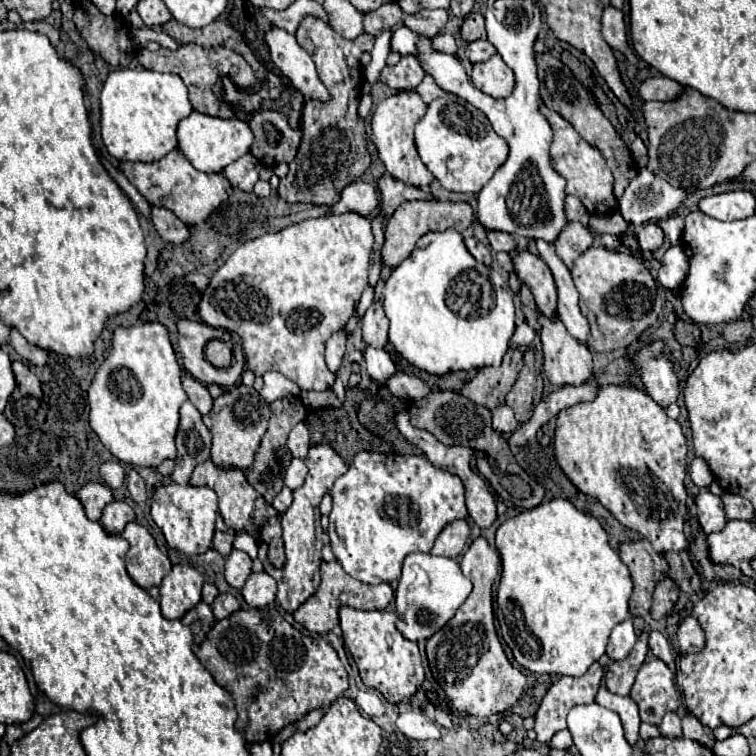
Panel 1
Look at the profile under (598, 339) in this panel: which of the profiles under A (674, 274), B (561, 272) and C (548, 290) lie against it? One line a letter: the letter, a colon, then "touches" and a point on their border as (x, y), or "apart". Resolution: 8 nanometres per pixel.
A: touches (657, 284)
B: touches (579, 306)
C: apart

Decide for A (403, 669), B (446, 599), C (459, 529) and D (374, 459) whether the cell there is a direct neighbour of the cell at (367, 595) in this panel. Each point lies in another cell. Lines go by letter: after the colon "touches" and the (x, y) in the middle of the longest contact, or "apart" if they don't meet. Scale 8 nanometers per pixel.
A: touches (357, 608)
B: touches (393, 594)
C: apart
D: touches (358, 579)

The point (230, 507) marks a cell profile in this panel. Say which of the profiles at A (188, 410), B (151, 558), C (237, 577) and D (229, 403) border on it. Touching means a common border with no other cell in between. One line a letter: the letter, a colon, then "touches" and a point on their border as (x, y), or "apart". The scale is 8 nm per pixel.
A: touches (194, 469)
B: apart
C: apart
D: touches (225, 468)

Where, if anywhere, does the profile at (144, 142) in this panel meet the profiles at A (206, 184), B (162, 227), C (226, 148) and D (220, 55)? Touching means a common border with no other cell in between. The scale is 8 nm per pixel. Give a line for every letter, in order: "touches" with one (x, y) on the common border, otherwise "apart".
A: touches (148, 161)
B: apart
C: touches (177, 128)
D: touches (186, 88)

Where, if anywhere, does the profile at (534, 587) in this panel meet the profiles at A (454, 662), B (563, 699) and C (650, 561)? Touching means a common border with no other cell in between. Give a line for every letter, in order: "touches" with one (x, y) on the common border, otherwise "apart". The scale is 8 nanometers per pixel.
A: touches (497, 626)
B: touches (577, 676)
C: touches (630, 578)

